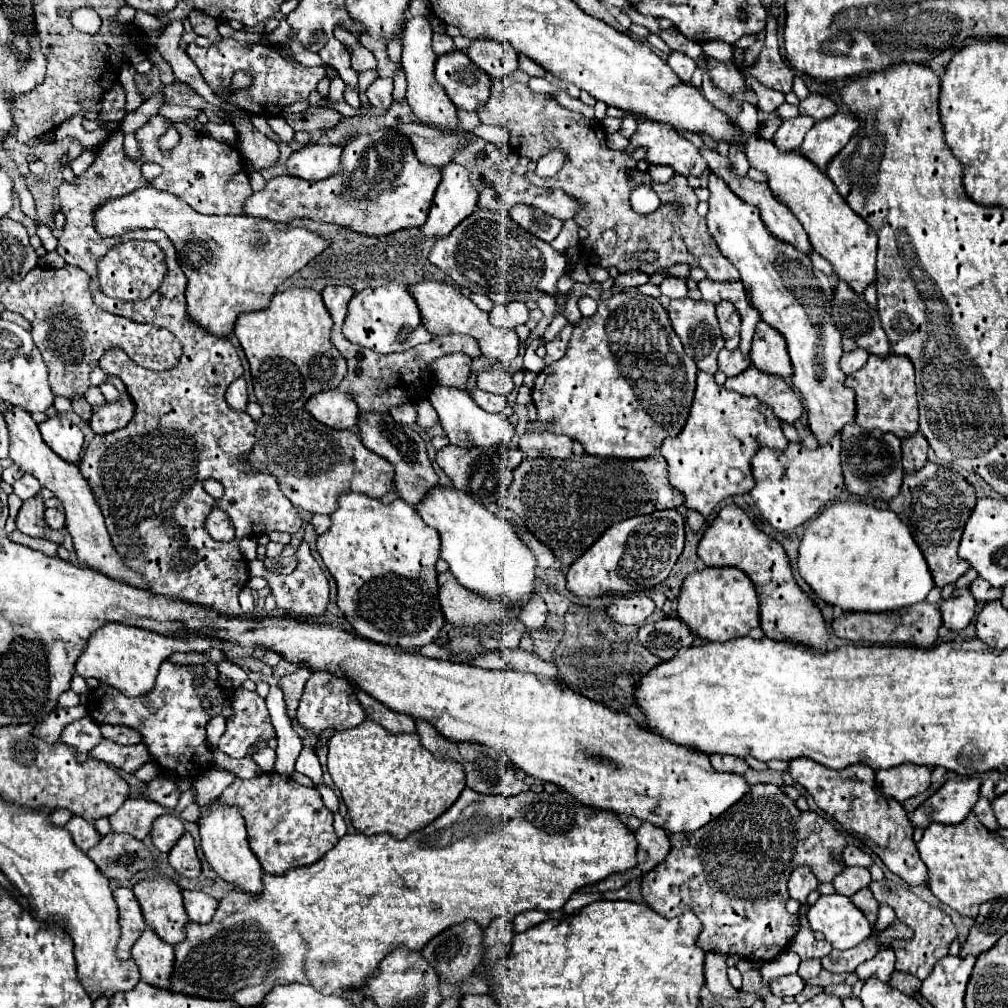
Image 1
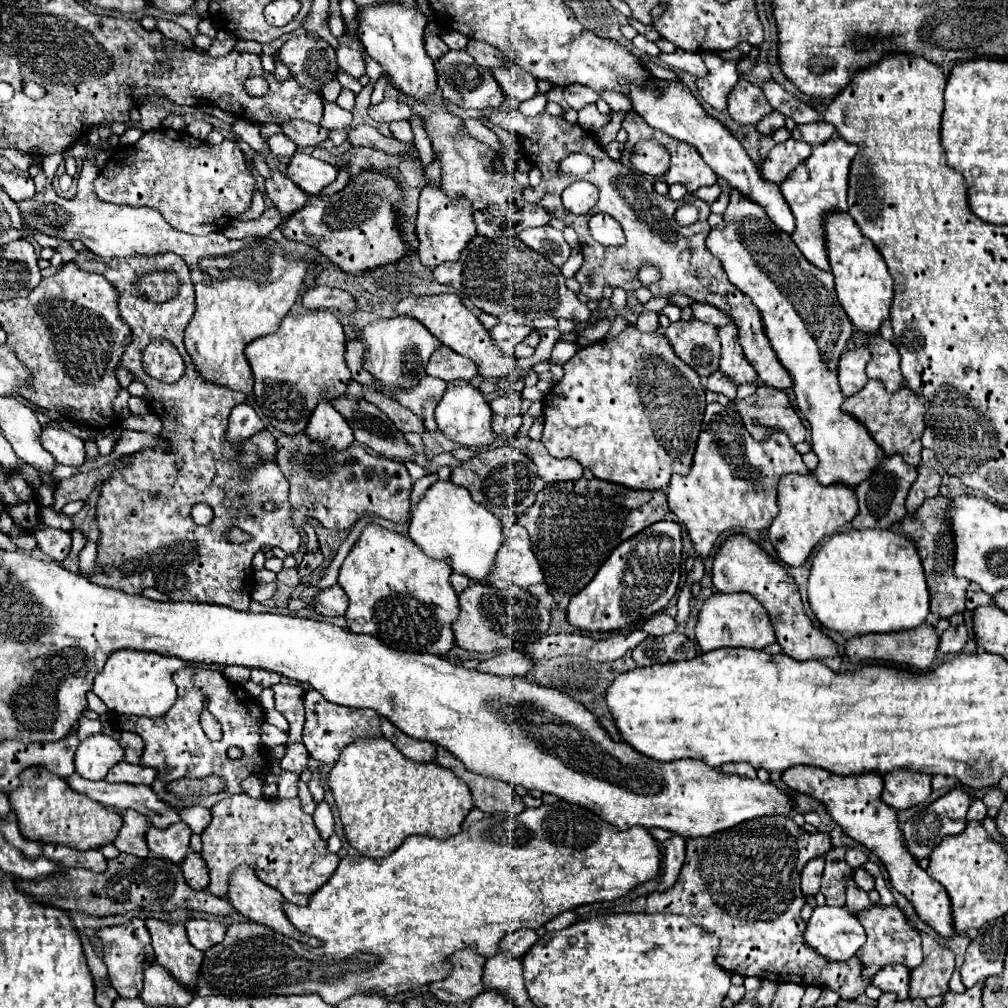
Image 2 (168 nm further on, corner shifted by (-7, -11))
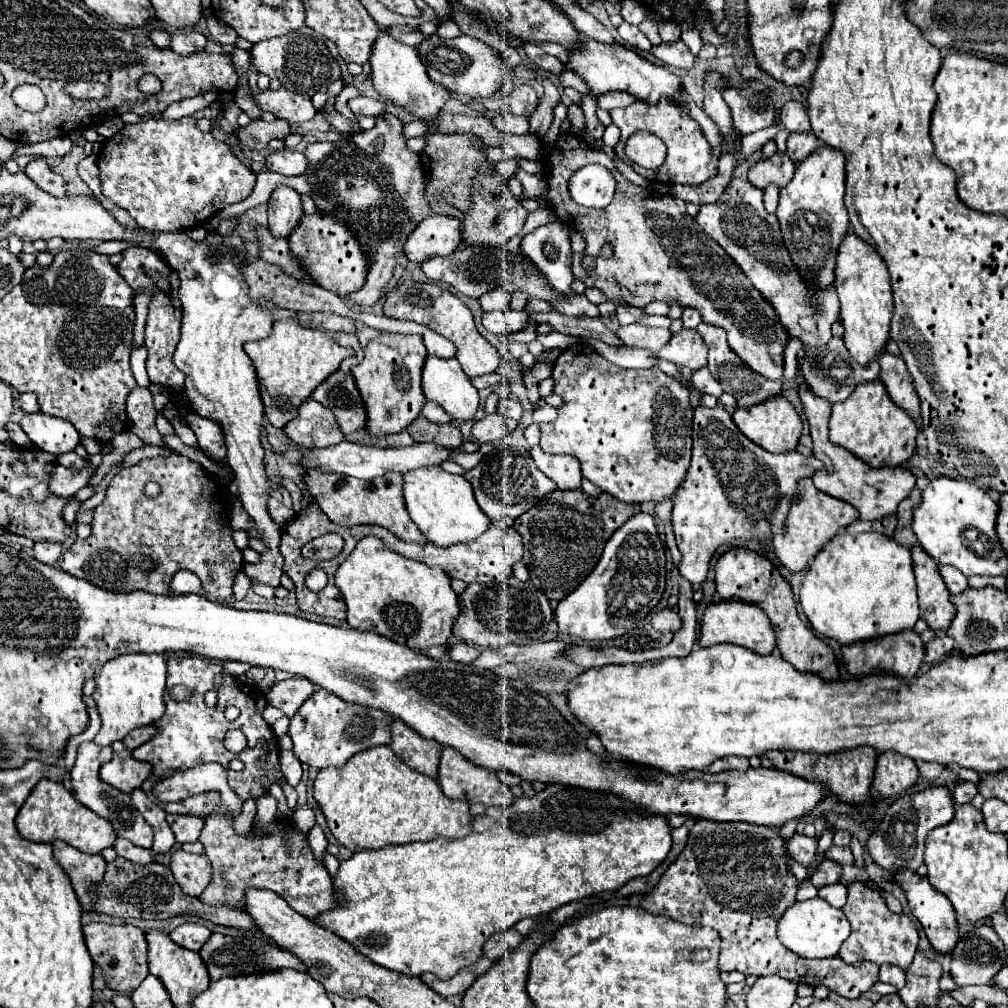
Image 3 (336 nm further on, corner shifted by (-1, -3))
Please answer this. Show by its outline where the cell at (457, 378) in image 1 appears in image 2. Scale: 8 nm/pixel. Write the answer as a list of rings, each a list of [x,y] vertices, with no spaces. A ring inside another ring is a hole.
[[[440,345],[436,353],[432,353],[430,357],[426,373],[444,381],[454,381],[454,379],[470,381],[476,375],[476,365],[470,359],[458,355],[456,351]]]

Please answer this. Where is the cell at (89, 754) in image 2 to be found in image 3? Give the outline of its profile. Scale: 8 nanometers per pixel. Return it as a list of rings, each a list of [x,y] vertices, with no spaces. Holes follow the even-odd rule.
[[[84,741],[78,747],[78,757],[76,763],[70,771],[70,783],[74,789],[74,797],[84,803],[86,807],[90,807],[92,811],[96,811],[98,815],[102,815],[104,819],[108,819],[114,825],[114,831],[118,837],[124,837],[128,841],[132,841],[138,847],[152,847],[152,839],[154,839],[154,831],[152,827],[146,823],[146,819],[142,819],[142,815],[138,815],[138,811],[134,811],[134,807],[130,807],[130,803],[126,803],[126,793],[110,787],[108,783],[102,783],[98,777],[98,769],[112,759],[112,747],[110,745],[98,745],[94,741]]]

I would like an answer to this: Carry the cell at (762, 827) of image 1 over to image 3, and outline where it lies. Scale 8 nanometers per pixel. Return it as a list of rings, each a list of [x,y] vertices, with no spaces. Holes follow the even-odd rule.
[[[700,819],[690,829],[684,851],[660,877],[660,883],[642,897],[640,907],[670,915],[682,923],[716,929],[722,939],[720,971],[740,971],[756,977],[780,973],[794,983],[824,985],[842,997],[860,997],[878,981],[876,963],[850,965],[842,957],[824,961],[802,959],[780,943],[776,933],[778,919],[796,901],[796,891],[798,881],[790,873],[786,839],[780,827]],[[728,905],[738,905],[738,909],[730,909]]]

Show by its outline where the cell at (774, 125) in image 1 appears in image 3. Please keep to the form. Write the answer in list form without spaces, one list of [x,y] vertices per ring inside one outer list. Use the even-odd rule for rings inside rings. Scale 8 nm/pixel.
[[[802,131],[802,133],[790,133],[788,137],[788,155],[800,163],[818,147],[818,137],[812,131]]]

